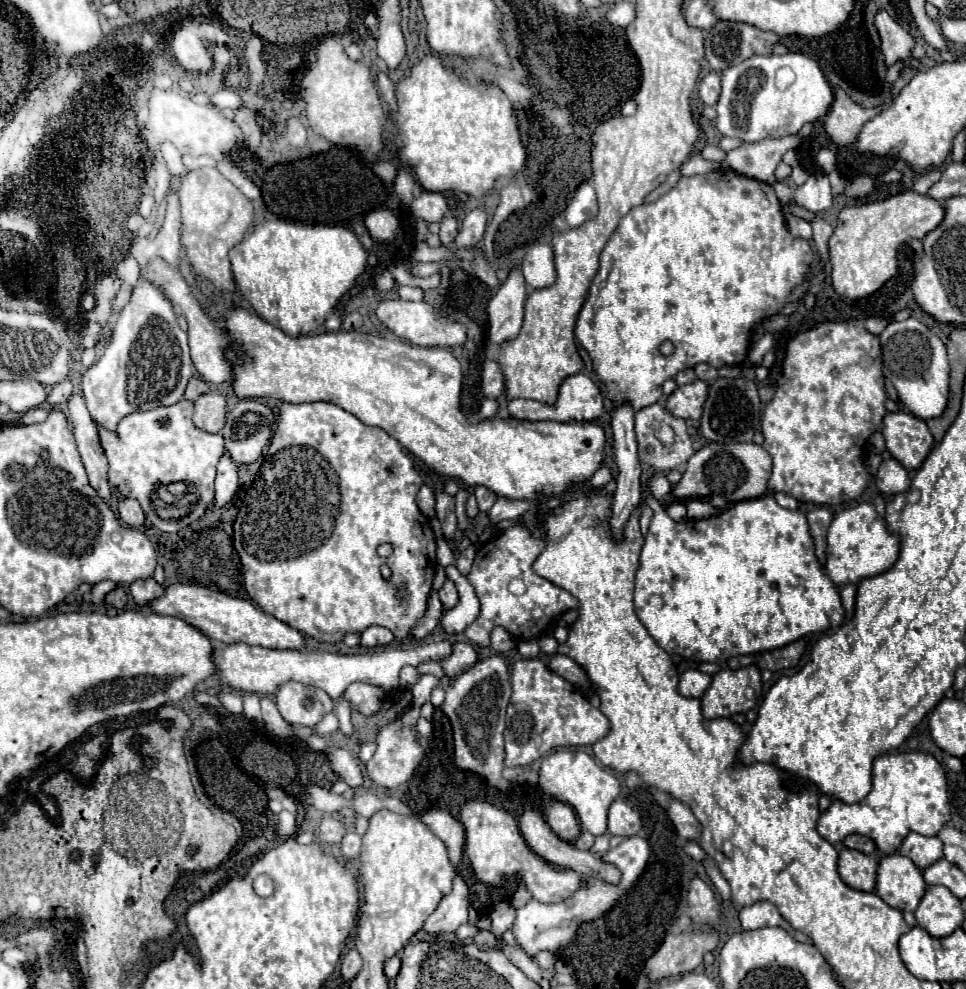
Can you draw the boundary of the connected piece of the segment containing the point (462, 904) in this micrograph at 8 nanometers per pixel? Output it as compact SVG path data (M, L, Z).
M458 876L454 880L452 892L444 896L438 908L426 918L422 930L426 934L454 932L460 924L466 924L466 920L468 920L468 888L464 880Z

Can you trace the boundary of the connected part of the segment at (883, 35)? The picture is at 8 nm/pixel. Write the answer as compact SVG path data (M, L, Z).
M878 10L876 12L876 16L874 16L874 26L876 26L876 30L878 30L878 34L880 34L880 52L882 52L882 56L884 56L884 64L886 66L892 66L892 64L896 64L896 62L900 62L902 60L902 70L900 70L900 74L906 70L906 68L912 68L912 70L924 70L926 66L918 60L918 58L914 58L912 56L912 48L916 46L916 40L910 36L910 32L906 32L886 10Z

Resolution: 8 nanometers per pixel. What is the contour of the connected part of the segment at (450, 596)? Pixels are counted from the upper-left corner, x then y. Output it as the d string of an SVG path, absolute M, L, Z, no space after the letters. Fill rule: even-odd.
M446 580L446 584L440 588L438 594L440 594L440 600L442 600L446 610L454 608L458 604L458 592L456 592L456 588L454 588L454 584L450 580Z

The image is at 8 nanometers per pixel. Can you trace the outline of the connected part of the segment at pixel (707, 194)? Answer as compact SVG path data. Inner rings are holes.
M726 168L714 170L710 174L702 174L702 176L698 174L698 176L692 176L692 178L682 176L678 180L678 184L672 190L668 190L666 194L662 194L656 202L642 204L642 206L630 210L620 220L620 226L616 228L616 232L608 240L606 248L602 250L598 274L594 276L594 280L590 284L586 302L584 302L584 306L582 306L580 314L578 314L576 328L574 328L578 344L582 344L588 350L590 358L592 358L596 378L600 382L602 394L608 400L610 408L616 408L616 404L632 404L634 412L638 412L640 408L646 408L648 404L656 404L662 398L664 380L674 378L680 370L694 368L700 362L706 362L706 364L710 364L714 368L722 368L726 364L742 364L746 360L746 354L748 354L748 340L750 340L752 328L756 324L764 322L766 318L770 318L772 314L776 314L784 306L790 290L804 282L804 278L808 276L814 260L816 260L816 256L814 256L814 250L812 250L810 242L802 240L802 238L796 238L796 236L792 236L788 232L786 222L784 222L784 212L782 212L780 200L776 200L774 188L770 184L766 184L766 182L740 176L740 174L736 174L732 170L726 170ZM664 340L670 340L674 344L676 350L674 350L672 356L662 356L658 352L658 346Z

